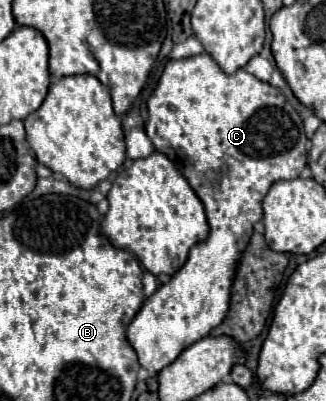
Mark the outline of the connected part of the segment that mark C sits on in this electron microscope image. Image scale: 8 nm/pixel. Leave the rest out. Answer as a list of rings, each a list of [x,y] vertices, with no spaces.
[[[199,53],[177,61],[171,59],[165,65],[155,91],[147,99],[147,113],[147,137],[151,139],[155,151],[171,159],[189,181],[205,207],[209,223],[209,237],[189,251],[187,263],[171,277],[169,283],[161,285],[143,303],[143,307],[127,327],[127,339],[137,351],[141,367],[145,367],[149,371],[149,377],[155,379],[157,373],[171,361],[175,361],[183,349],[207,337],[209,331],[225,319],[237,265],[243,257],[245,247],[249,245],[253,225],[263,217],[261,201],[273,181],[297,179],[301,175],[303,167],[307,165],[307,137],[303,133],[301,117],[275,87],[259,81],[257,77],[251,77],[251,73],[247,73],[245,69],[239,69],[233,75],[223,73],[209,53]]]

